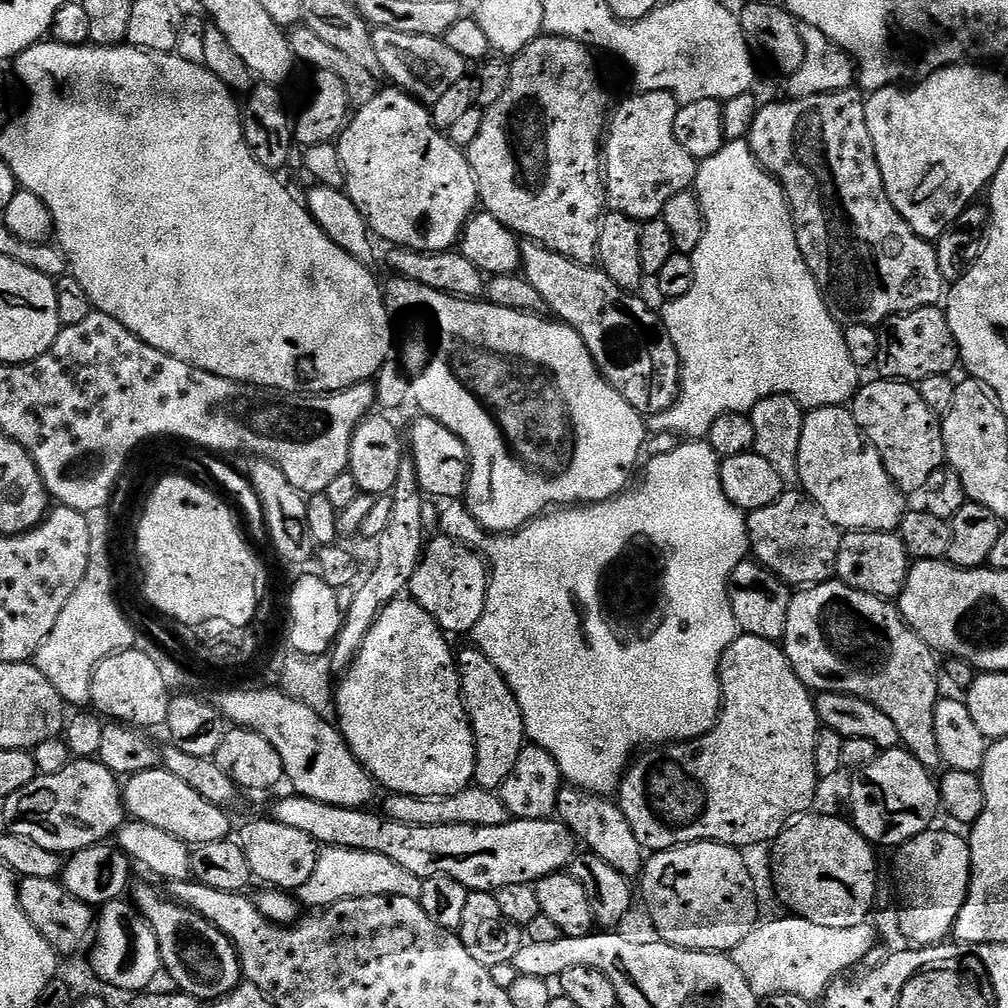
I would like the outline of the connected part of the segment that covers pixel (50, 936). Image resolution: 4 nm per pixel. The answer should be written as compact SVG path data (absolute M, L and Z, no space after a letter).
M23 878L19 881L16 893L34 930L38 930L38 934L42 934L42 938L46 938L48 945L61 957L76 956L79 952L87 953L91 949L96 939L97 913L93 905L78 902L78 898L67 892L59 879Z

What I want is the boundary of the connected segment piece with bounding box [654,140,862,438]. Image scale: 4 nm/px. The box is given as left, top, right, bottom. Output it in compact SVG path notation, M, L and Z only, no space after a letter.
M733 140L725 143L718 154L699 161L696 170L696 183L694 185L696 199L700 202L700 209L704 215L704 233L702 242L692 253L692 285L686 294L676 300L667 301L662 308L662 319L674 346L678 350L680 359L680 395L675 404L666 411L654 417L657 424L664 432L677 432L680 438L704 438L714 418L722 418L722 414L731 412L751 413L752 408L762 398L771 396L789 396L798 402L805 410L813 408L838 408L847 405L856 394L856 389L862 380L861 369L856 367L854 358L850 358L850 350L846 350L844 328L839 320L835 320L826 310L826 302L822 302L822 294L802 258L802 250L798 250L798 238L792 225L792 215L788 209L788 199L780 189L779 182L774 179L754 158L744 140Z

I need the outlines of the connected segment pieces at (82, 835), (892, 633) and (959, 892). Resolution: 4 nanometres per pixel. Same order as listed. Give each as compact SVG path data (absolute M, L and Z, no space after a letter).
M76 758L54 774L37 775L36 779L31 780L25 788L10 794L7 800L3 801L2 808L4 808L3 827L7 832L35 842L36 845L42 846L42 850L71 854L95 844L103 844L115 835L122 823L122 784L106 765L95 759Z
M833 578L824 584L813 584L807 590L791 597L788 613L784 615L784 639L782 647L792 663L794 674L813 693L844 692L857 696L882 710L898 729L900 742L922 766L929 770L941 767L940 751L932 730L932 711L938 699L936 693L937 657L928 644L912 628L900 619L897 609L892 608L883 596L866 594L841 584Z
M929 830L918 834L912 840L900 845L896 872L900 875L900 932L912 946L943 944L952 933L952 926L958 918L958 910L968 896L968 878L972 863L967 839L956 832L936 832Z

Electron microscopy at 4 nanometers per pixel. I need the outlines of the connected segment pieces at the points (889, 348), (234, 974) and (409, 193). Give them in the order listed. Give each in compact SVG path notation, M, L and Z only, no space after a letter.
M943 307L919 308L901 316L892 316L879 325L878 331L878 358L874 368L885 380L918 382L931 376L946 376L959 361L960 351Z
M137 883L136 904L142 915L148 919L147 927L156 936L160 947L160 964L168 971L175 987L185 996L192 996L201 1002L215 1002L228 996L242 983L240 956L232 939L218 930L204 916L185 907L175 899L163 900L146 885Z
M388 86L385 92L380 92L373 100L366 101L357 112L355 109L354 115L345 123L344 131L338 137L338 147L344 167L344 188L347 196L352 200L357 210L361 212L367 227L373 233L376 231L382 239L389 240L389 245L398 248L413 248L419 252L447 252L459 241L460 233L463 232L465 226L468 225L468 220L478 208L476 179L468 165L467 155L457 148L445 133L435 128L432 124L431 111L421 104L415 96L410 96L407 92L395 86Z

